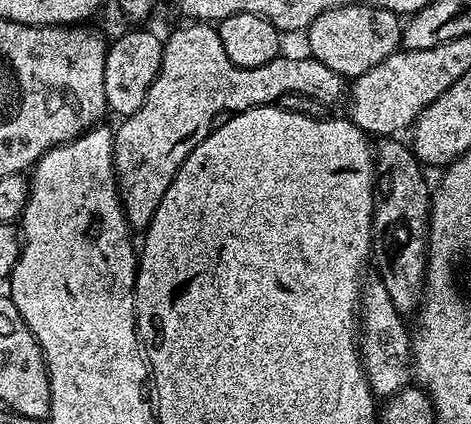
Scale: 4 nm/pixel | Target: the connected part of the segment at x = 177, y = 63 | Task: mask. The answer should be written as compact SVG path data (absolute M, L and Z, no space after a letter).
M192 21L188 27L180 27L172 36L163 40L161 68L154 77L146 93L146 101L142 101L142 109L133 115L125 115L119 120L120 128L114 131L114 161L116 162L116 181L120 185L120 201L124 204L124 215L128 219L129 228L147 228L158 209L158 201L162 201L162 193L170 189L170 181L178 173L182 161L190 157L190 153L212 131L214 116L218 113L235 113L251 107L267 107L276 105L284 94L301 94L313 98L315 102L331 105L346 95L346 80L343 75L334 73L322 61L305 57L305 59L284 59L277 57L266 65L257 67L239 67L226 57L226 49L222 49L222 37L215 26L204 21Z

